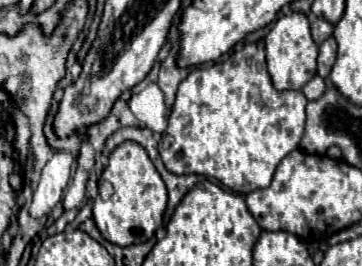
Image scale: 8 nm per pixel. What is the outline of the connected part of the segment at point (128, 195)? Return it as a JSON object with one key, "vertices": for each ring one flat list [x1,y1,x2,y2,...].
{"vertices":[[134,141,116,147,108,157,108,165,102,173,102,179,110,181,114,187,114,193,108,201,94,201,94,221,104,239,120,247,148,241,162,225,168,195,164,181,144,147]]}

